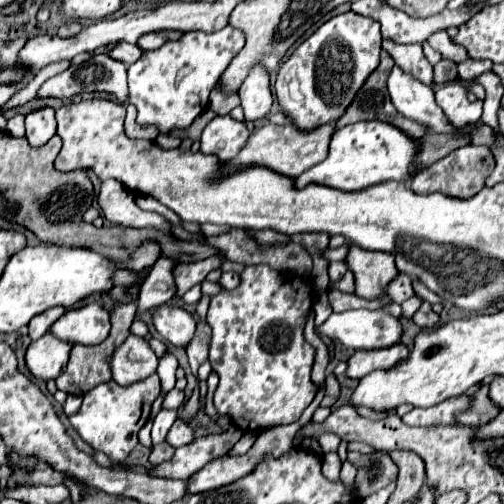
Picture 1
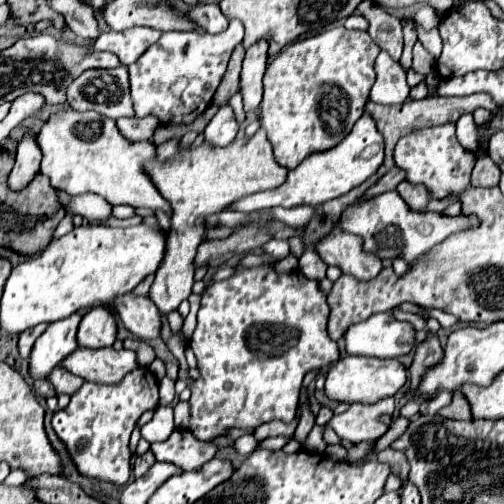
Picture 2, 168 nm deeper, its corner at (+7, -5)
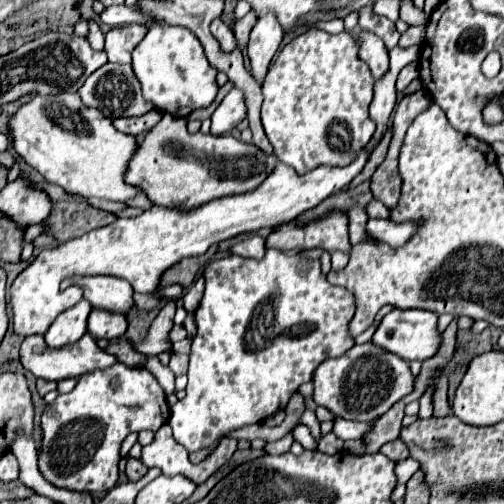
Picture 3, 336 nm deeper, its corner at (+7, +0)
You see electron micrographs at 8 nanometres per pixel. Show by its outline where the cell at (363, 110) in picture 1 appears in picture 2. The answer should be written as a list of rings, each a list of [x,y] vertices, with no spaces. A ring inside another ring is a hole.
[[[470,94],[470,96],[462,96],[462,98],[424,98],[424,100],[408,100],[402,105],[394,106],[380,106],[380,104],[374,104],[372,100],[366,102],[366,108],[364,108],[364,114],[370,114],[376,122],[376,128],[380,130],[380,134],[384,136],[384,144],[386,144],[386,158],[380,166],[380,170],[374,174],[374,178],[368,182],[364,182],[364,186],[372,186],[376,184],[388,170],[394,168],[394,146],[400,138],[408,136],[410,132],[418,132],[418,130],[424,130],[424,128],[432,128],[432,126],[440,126],[444,122],[456,122],[464,112],[472,112],[474,108],[486,108],[488,112],[492,110],[498,110],[496,102],[488,96],[488,94]]]

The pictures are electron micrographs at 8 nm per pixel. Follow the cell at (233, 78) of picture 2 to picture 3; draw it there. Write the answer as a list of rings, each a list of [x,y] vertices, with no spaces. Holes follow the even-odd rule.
[[[250,9],[250,13],[246,13],[246,15],[234,25],[234,37],[236,37],[240,49],[246,47],[248,35],[250,35],[250,29],[252,29],[254,23],[256,23],[256,13],[254,13],[254,9]]]

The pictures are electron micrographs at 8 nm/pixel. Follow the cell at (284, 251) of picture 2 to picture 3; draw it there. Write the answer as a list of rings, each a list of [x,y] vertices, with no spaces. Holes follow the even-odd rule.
[[[250,237],[250,239],[244,239],[244,241],[238,241],[230,247],[230,253],[232,255],[238,255],[238,257],[252,257],[252,259],[260,259],[264,257],[266,249],[264,249],[264,237]]]

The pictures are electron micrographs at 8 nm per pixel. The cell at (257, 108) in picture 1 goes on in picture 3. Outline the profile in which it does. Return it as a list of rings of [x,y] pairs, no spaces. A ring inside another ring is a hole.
[[[272,11],[258,17],[256,25],[252,27],[250,43],[248,43],[248,57],[250,57],[252,73],[258,83],[264,81],[268,65],[270,65],[272,57],[276,55],[276,51],[282,43],[282,37],[284,37],[282,25],[278,23],[278,19]]]

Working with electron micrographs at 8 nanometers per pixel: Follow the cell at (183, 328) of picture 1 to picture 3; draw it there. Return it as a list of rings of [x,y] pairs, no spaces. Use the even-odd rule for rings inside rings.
[[[70,277],[62,281],[62,287],[78,285],[84,291],[84,297],[92,303],[96,309],[106,309],[106,311],[116,311],[116,313],[128,313],[130,307],[134,305],[132,301],[132,287],[128,281],[120,281],[116,277]]]

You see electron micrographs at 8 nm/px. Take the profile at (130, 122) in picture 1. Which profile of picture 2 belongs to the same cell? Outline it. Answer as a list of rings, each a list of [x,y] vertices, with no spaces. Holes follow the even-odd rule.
[[[120,118],[118,120],[118,130],[120,134],[130,140],[130,142],[138,142],[138,140],[152,140],[154,130],[158,128],[158,118]]]

